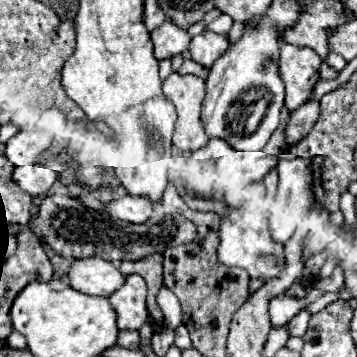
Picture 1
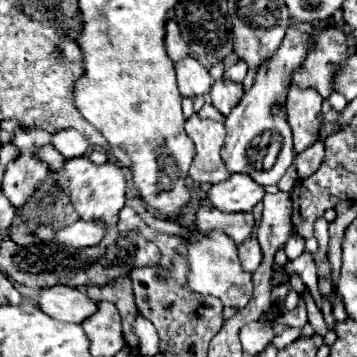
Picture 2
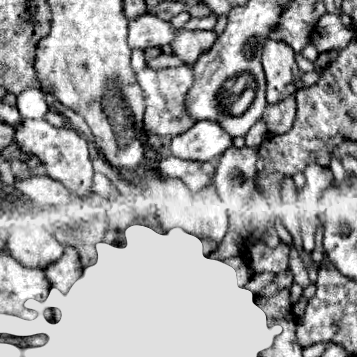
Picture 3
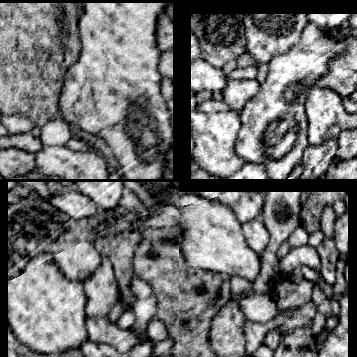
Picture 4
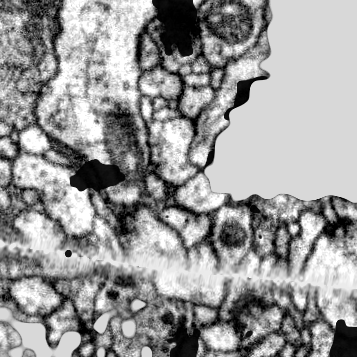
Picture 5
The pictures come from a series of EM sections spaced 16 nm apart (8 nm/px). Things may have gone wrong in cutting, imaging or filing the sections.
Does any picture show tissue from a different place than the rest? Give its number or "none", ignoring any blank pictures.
none

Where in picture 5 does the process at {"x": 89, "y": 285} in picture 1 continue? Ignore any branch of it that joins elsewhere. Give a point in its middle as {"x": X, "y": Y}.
{"x": 37, "y": 297}

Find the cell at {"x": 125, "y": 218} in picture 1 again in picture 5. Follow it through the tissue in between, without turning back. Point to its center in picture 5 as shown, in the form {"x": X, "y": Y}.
{"x": 46, "y": 233}

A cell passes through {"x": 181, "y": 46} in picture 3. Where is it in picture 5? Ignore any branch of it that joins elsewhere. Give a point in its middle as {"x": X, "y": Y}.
{"x": 195, "y": 99}

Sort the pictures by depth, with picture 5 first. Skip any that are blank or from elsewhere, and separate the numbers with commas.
5, 4, 3, 2, 1

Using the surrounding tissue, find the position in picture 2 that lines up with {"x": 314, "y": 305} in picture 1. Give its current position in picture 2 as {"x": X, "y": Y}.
{"x": 281, "y": 338}

